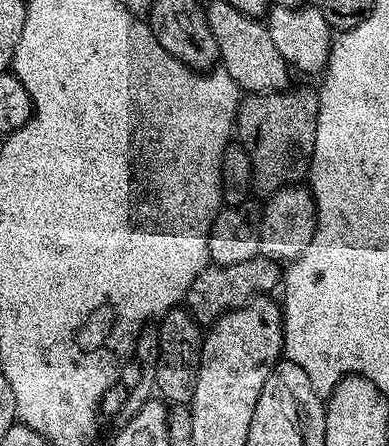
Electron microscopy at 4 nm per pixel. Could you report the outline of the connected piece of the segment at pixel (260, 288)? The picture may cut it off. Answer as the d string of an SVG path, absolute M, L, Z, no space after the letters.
M261 255L245 260L244 263L230 265L207 264L192 281L192 285L186 292L184 303L198 323L204 327L212 325L222 316L233 309L239 309L258 294L270 291L274 286L281 284L281 264Z

